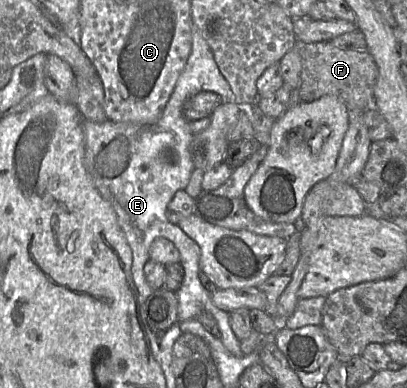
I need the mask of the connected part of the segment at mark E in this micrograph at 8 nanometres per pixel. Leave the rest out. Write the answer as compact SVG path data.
M192 23L192 50L161 117L155 123L145 125L111 120L101 123L83 120L84 162L95 187L114 208L119 226L132 250L132 277L139 293L140 304L155 291L148 284L144 274L144 266L150 260L150 246L155 239L166 238L179 251L180 264L184 269L182 285L176 292L177 323L180 325L184 321L197 319L203 312L212 314L217 321L223 345L233 355L240 357L243 356L240 340L231 329L230 314L213 304L212 293L199 279L199 245L177 224L169 222L166 215L169 202L178 190L185 190L195 168L190 153L194 134L190 130L191 121L186 120L183 115L183 106L190 97L202 91L218 94L223 102L235 101L231 87L220 72L212 50L198 27Z

